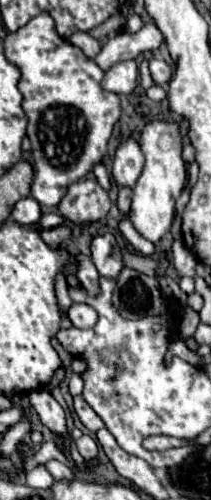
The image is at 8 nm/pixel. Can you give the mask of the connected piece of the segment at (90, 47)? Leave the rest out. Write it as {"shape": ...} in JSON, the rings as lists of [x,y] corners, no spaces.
{"shape":[[[77,31],[75,35],[71,35],[69,39],[67,39],[71,45],[75,45],[75,47],[79,47],[85,55],[87,55],[87,59],[95,59],[95,55],[99,53],[99,47],[97,47],[97,39],[93,39],[91,35],[87,35],[87,33],[83,33],[83,31]]]}

